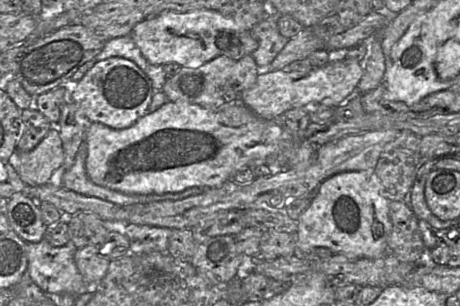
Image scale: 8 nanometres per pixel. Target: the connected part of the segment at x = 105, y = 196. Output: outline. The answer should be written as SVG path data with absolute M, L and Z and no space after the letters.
M86 142L76 155L74 164L63 174L62 187L81 195L96 197L120 206L131 206L137 203L147 203L162 200L181 200L189 196L206 192L209 187L191 187L177 193L164 194L125 194L93 183L85 169L87 155Z

